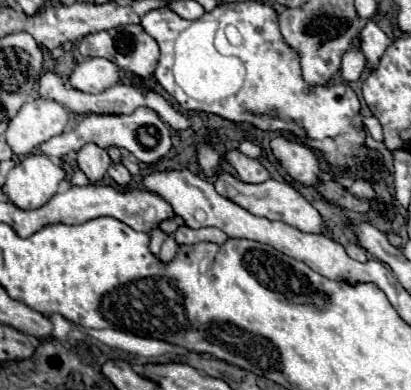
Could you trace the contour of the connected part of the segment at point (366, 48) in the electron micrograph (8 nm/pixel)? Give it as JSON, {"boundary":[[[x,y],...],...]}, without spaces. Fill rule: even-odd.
{"boundary":[[[368,21],[360,33],[360,45],[362,45],[362,51],[368,59],[368,69],[376,67],[376,63],[380,61],[380,55],[386,51],[386,47],[390,45],[392,41],[386,39],[384,31],[374,23],[374,21]]]}

